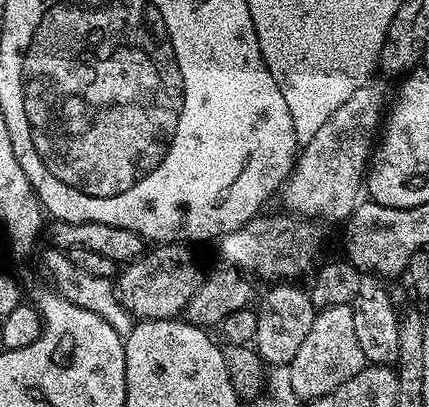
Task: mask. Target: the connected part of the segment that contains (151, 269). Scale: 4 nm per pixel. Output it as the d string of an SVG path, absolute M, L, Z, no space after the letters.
M184 241L154 244L116 274L113 281L114 293L119 304L133 319L168 321L182 316L187 303L203 283L203 273L201 277L200 271L197 270L197 261L189 249L192 248Z

